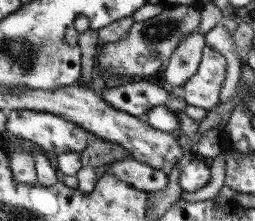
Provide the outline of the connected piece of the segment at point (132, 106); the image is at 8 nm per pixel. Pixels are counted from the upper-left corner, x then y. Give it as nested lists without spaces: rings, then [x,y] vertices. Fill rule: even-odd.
[[[149,79],[119,85],[118,87],[106,86],[101,94],[104,100],[111,105],[143,118],[150,108],[163,104],[173,111],[182,110],[189,105],[185,96],[177,95],[174,91],[168,92]]]

